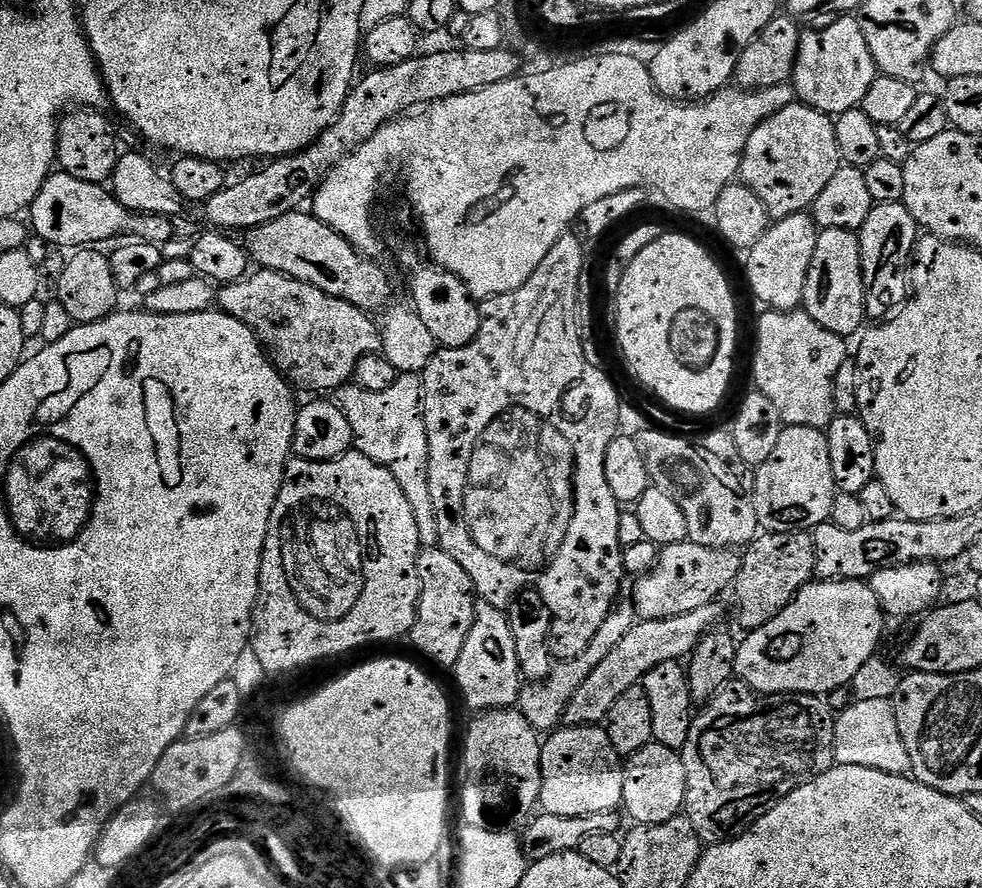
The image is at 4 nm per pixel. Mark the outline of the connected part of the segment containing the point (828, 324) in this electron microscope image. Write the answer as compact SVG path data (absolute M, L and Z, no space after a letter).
M829 228L820 232L806 278L802 308L810 318L814 318L814 322L818 322L818 326L830 330L835 336L851 338L856 331L859 333L865 327L864 271L857 233Z

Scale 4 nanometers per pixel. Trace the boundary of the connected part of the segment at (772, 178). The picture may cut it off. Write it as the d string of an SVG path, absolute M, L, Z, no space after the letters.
M803 102L787 104L766 118L749 138L740 163L739 179L766 206L773 221L808 212L814 198L838 174L842 166L833 117Z

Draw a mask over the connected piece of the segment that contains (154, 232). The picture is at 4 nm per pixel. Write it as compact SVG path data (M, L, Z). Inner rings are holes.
M53 171L47 182L38 190L30 209L30 228L50 246L61 244L67 250L100 246L103 240L112 240L123 232L133 232L133 237L148 244L167 245L172 236L173 221L166 216L145 216L127 212L103 184L81 182L70 174Z

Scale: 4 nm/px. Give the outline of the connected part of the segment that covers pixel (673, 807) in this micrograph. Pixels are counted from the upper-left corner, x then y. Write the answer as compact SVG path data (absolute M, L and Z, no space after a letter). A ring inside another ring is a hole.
M655 742L627 757L624 765L623 811L633 816L636 824L661 824L681 815L686 794L686 770L681 753Z

